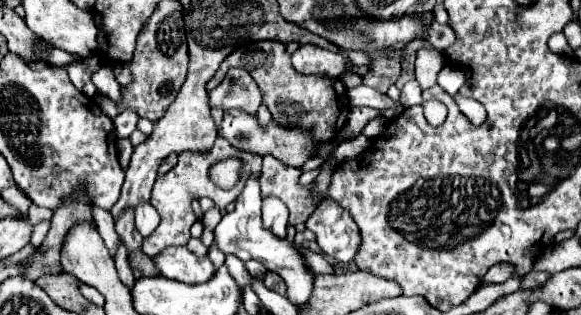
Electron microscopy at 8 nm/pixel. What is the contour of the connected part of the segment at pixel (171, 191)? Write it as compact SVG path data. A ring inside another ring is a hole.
M219 137L215 141L215 147L213 147L213 151L209 155L201 155L201 153L193 153L193 151L183 151L179 155L179 163L171 171L167 171L165 175L157 175L157 181L153 185L151 205L161 215L161 223L159 223L152 235L143 239L143 253L149 255L149 257L155 257L163 249L167 249L167 247L187 245L187 241L191 239L189 237L189 227L195 223L191 201L207 195L207 197L211 197L223 209L231 201L235 201L235 197L239 197L239 193L243 191L247 177L251 173L259 173L259 171L261 171L261 157L255 157L255 153L241 153L239 149L231 149L231 145L227 145L227 141L223 141L223 137ZM229 157L241 159L243 165L241 165L241 173L239 173L237 185L233 189L225 191L225 189L217 187L215 183L211 183L211 179L209 179L209 167L215 165L219 159L229 159Z

